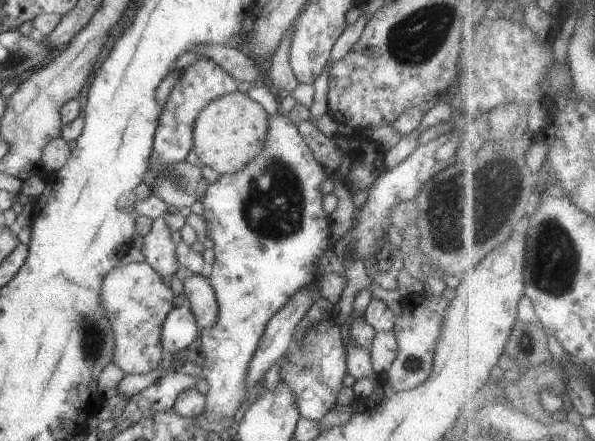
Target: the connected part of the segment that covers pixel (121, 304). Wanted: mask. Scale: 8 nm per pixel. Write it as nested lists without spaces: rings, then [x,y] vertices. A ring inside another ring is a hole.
[[[130,263],[107,273],[101,298],[114,332],[113,362],[126,374],[147,375],[165,356],[160,347],[162,326],[177,295],[147,263]]]

